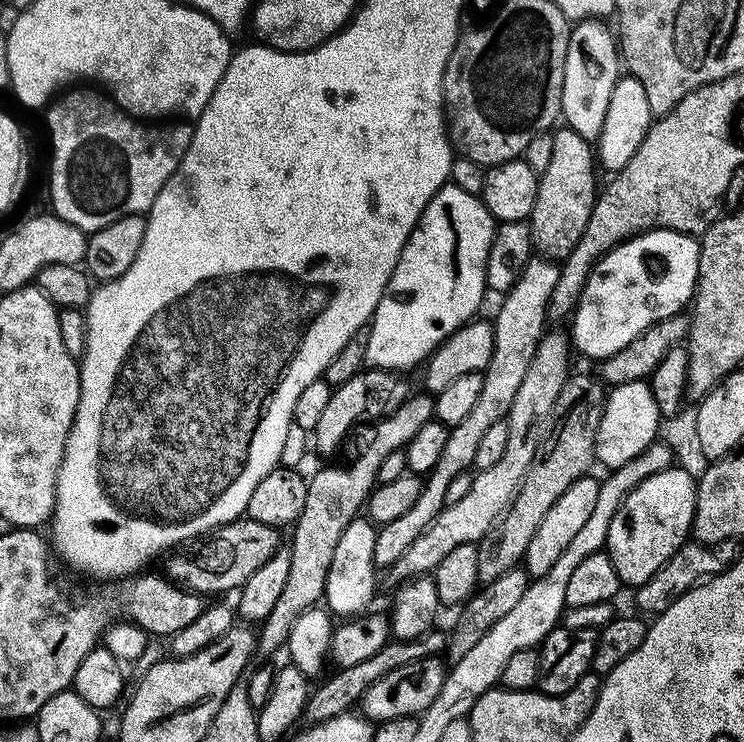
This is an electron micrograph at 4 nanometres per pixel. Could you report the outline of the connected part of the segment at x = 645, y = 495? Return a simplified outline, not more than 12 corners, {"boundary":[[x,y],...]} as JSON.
{"boundary":[[697,477],[643,480],[610,522],[621,585],[645,584],[689,539]]}

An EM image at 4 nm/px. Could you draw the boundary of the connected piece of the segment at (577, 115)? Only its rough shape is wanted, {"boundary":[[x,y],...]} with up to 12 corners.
{"boundary":[[572,28],[560,110],[595,142],[622,72],[613,29]]}

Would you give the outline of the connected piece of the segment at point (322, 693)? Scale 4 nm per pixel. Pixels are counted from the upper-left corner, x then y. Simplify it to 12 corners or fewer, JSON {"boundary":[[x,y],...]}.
{"boundary":[[447,631],[393,639],[311,689],[309,725],[352,712],[366,690],[410,662],[440,656]]}

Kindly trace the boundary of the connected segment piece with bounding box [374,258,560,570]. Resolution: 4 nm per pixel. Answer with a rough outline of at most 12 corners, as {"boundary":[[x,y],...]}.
{"boundary":[[533,258],[503,293],[482,394],[448,429],[414,506],[379,525],[391,568],[507,420],[548,324],[560,264]]}

